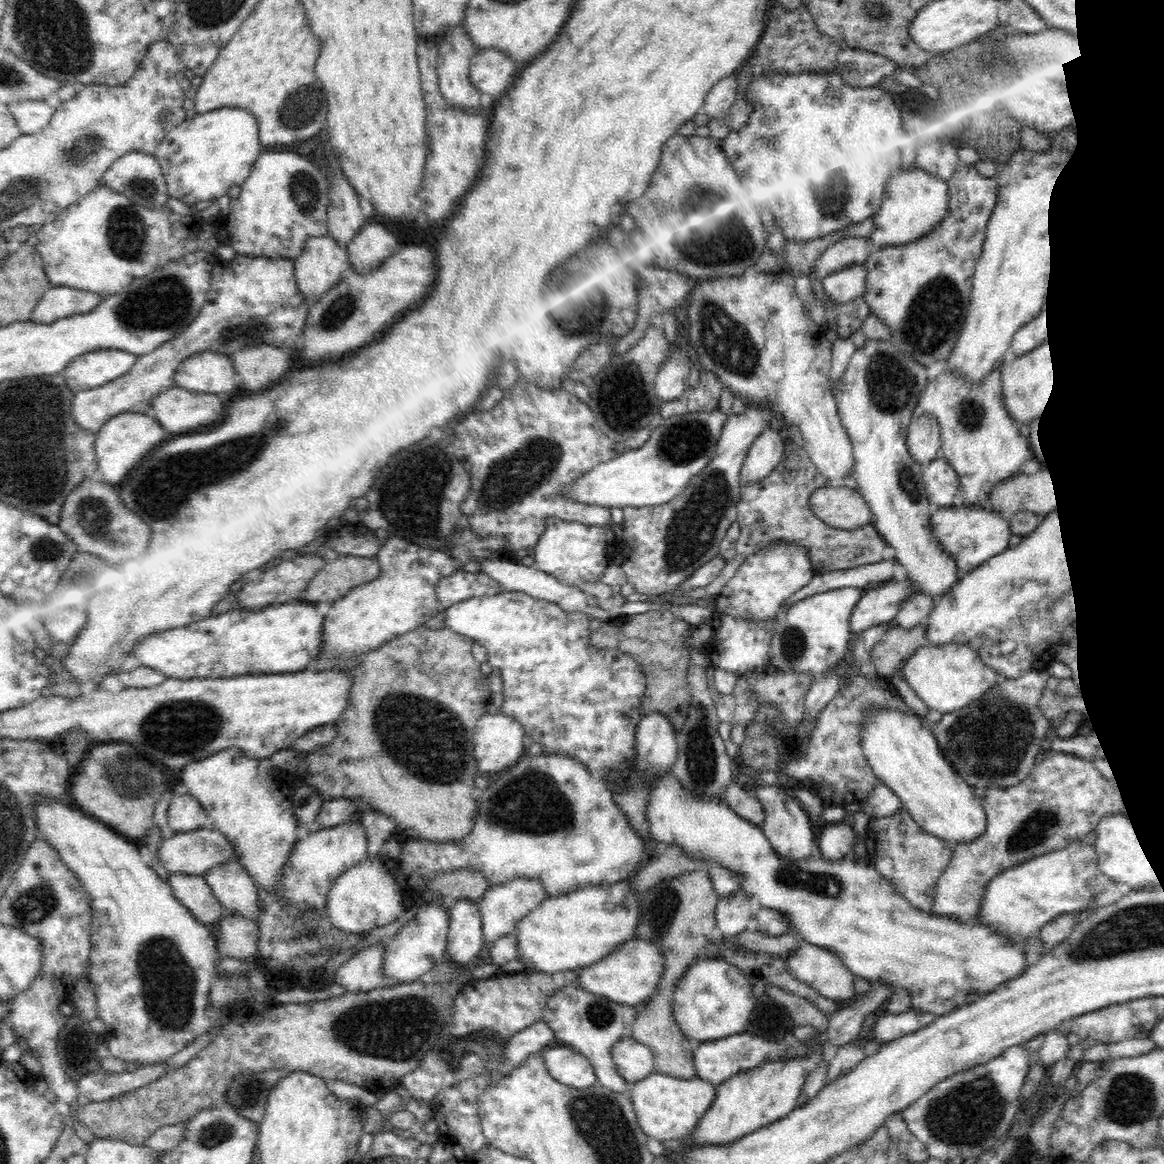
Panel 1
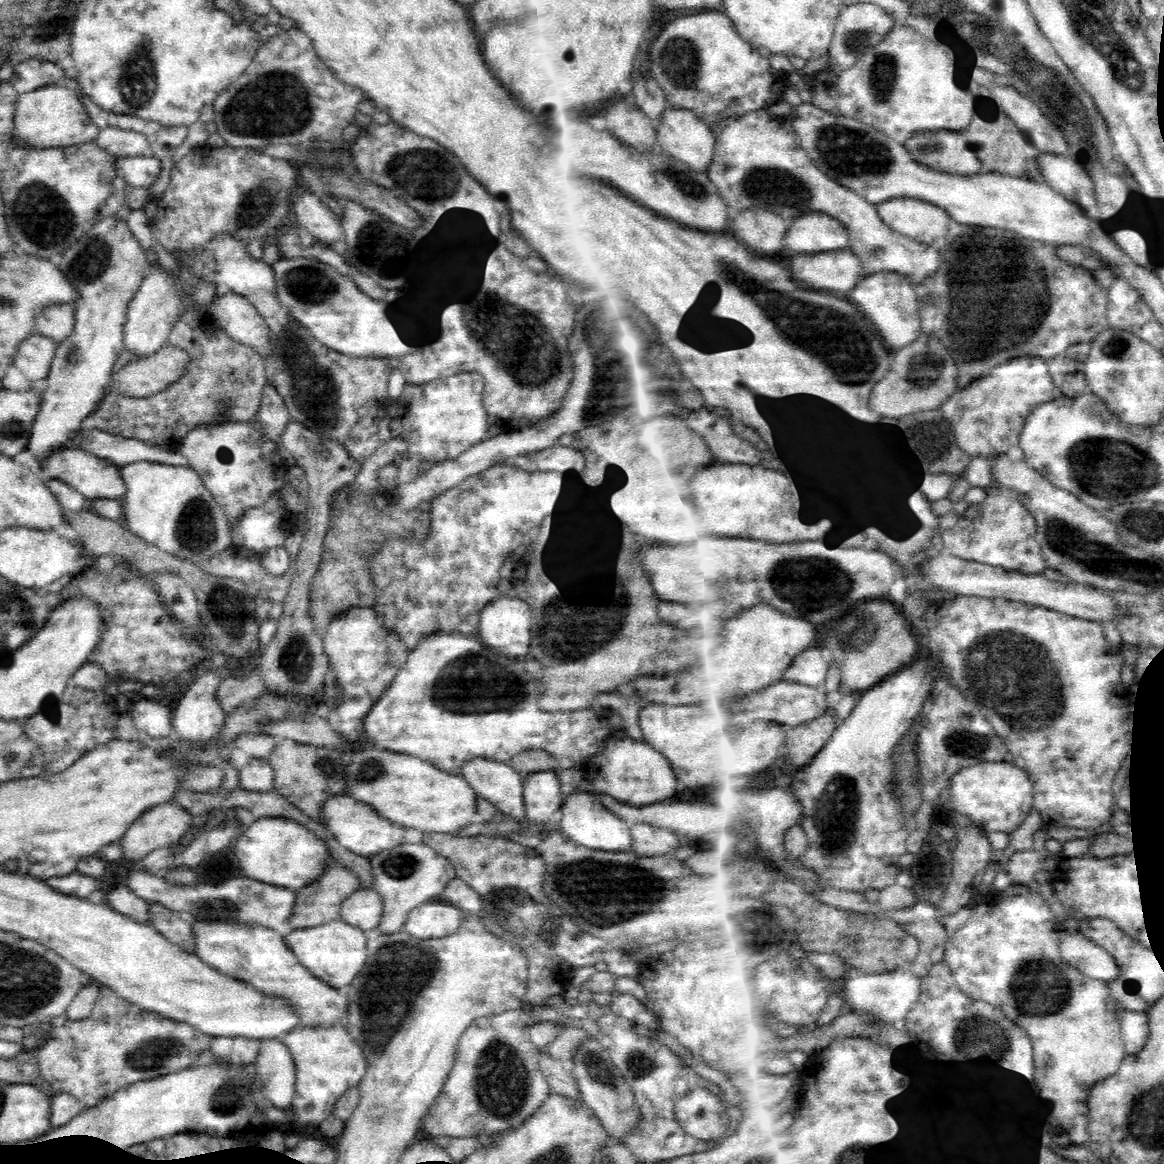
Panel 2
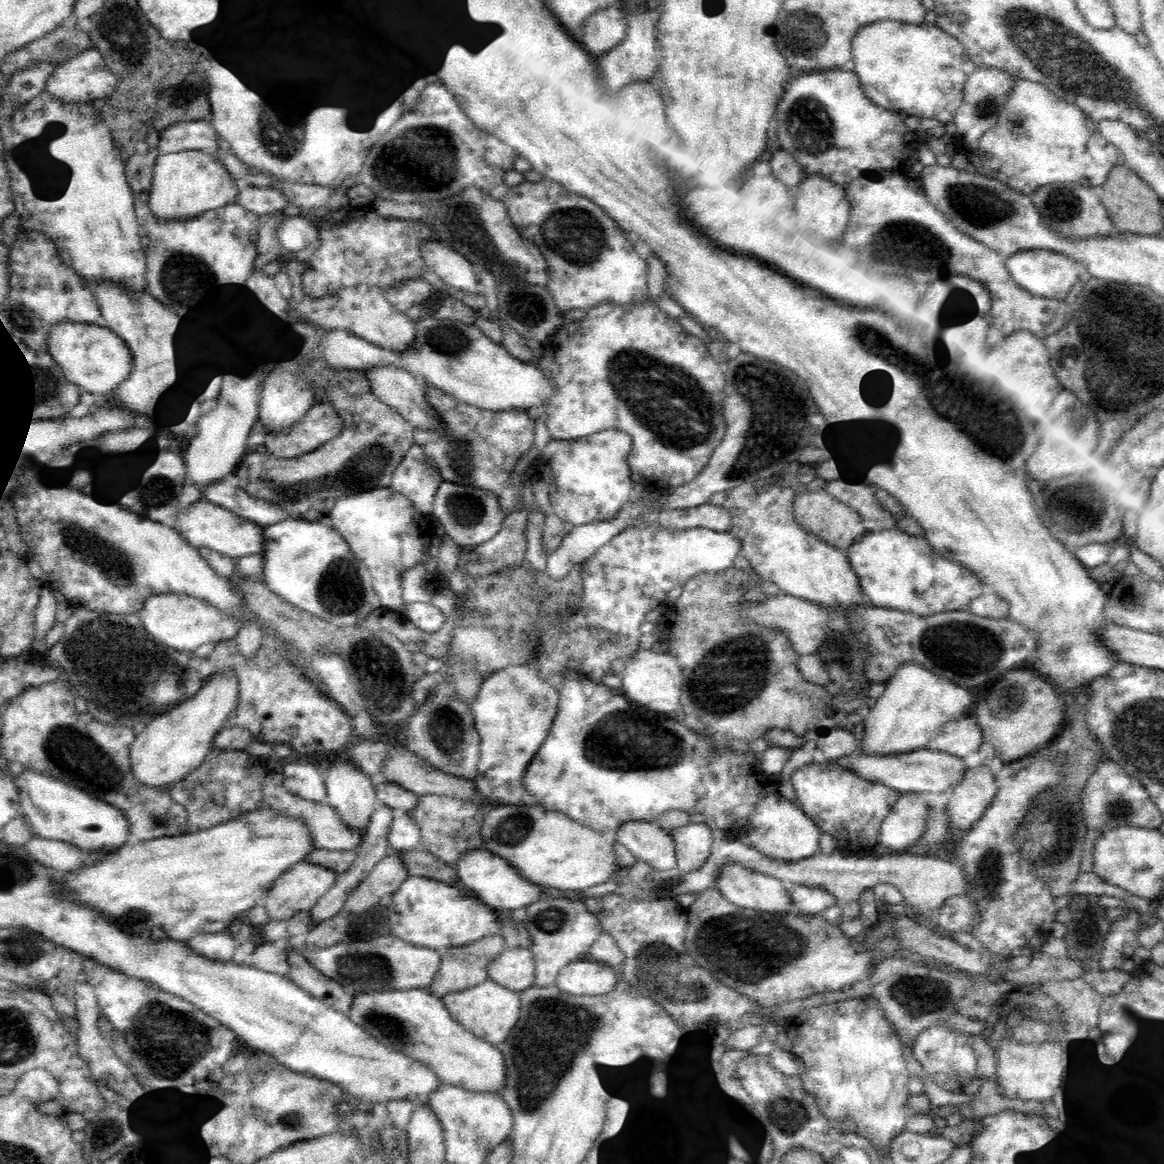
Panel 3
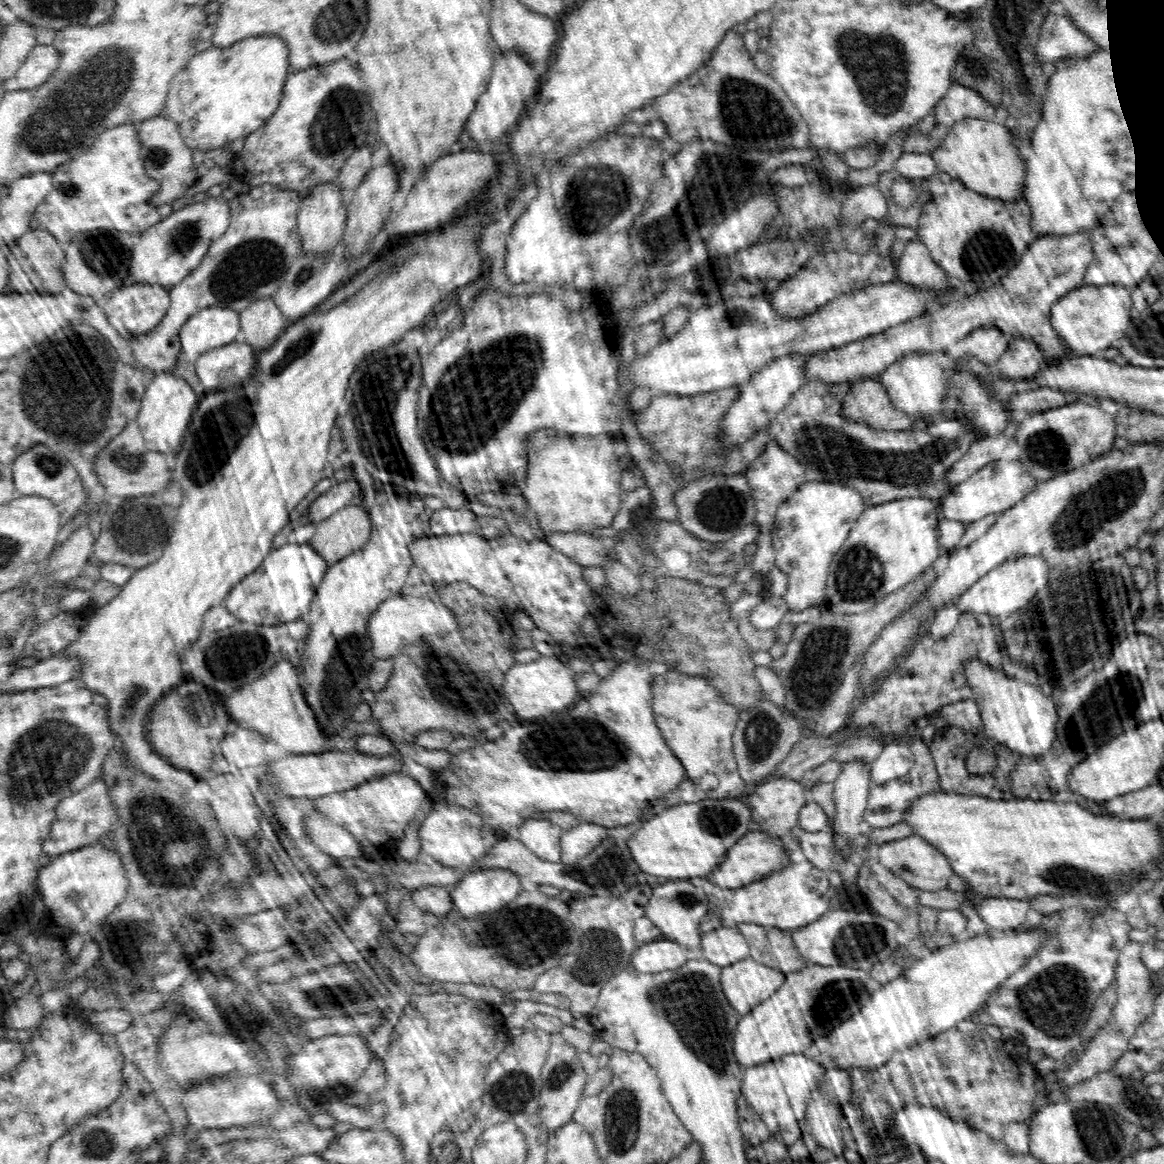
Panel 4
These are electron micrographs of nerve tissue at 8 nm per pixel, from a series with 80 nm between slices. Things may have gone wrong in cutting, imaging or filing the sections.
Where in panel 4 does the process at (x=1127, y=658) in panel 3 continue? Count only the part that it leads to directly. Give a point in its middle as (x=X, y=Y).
(x=54, y=673)

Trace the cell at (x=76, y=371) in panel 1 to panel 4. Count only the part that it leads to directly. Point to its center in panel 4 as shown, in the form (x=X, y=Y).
(x=137, y=308)

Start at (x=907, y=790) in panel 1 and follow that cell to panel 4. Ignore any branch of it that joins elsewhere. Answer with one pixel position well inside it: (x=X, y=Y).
(x=1017, y=716)

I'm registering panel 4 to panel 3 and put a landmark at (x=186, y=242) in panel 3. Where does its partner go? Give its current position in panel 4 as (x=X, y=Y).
(x=984, y=209)

